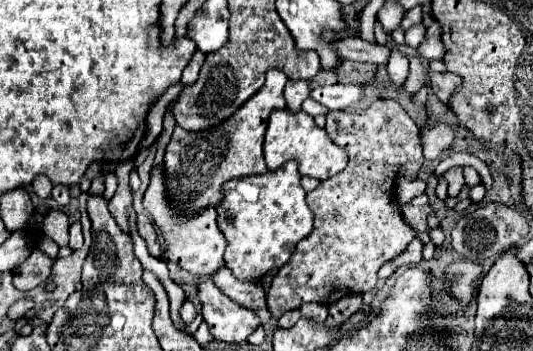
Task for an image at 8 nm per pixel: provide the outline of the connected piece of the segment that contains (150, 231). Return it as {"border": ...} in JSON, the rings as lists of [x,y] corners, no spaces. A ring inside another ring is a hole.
{"border":[[[137,213],[137,231],[139,235],[145,239],[147,243],[147,249],[153,257],[159,257],[161,251],[159,251],[159,241],[157,241],[157,233],[149,221],[149,217],[145,213]]]}

